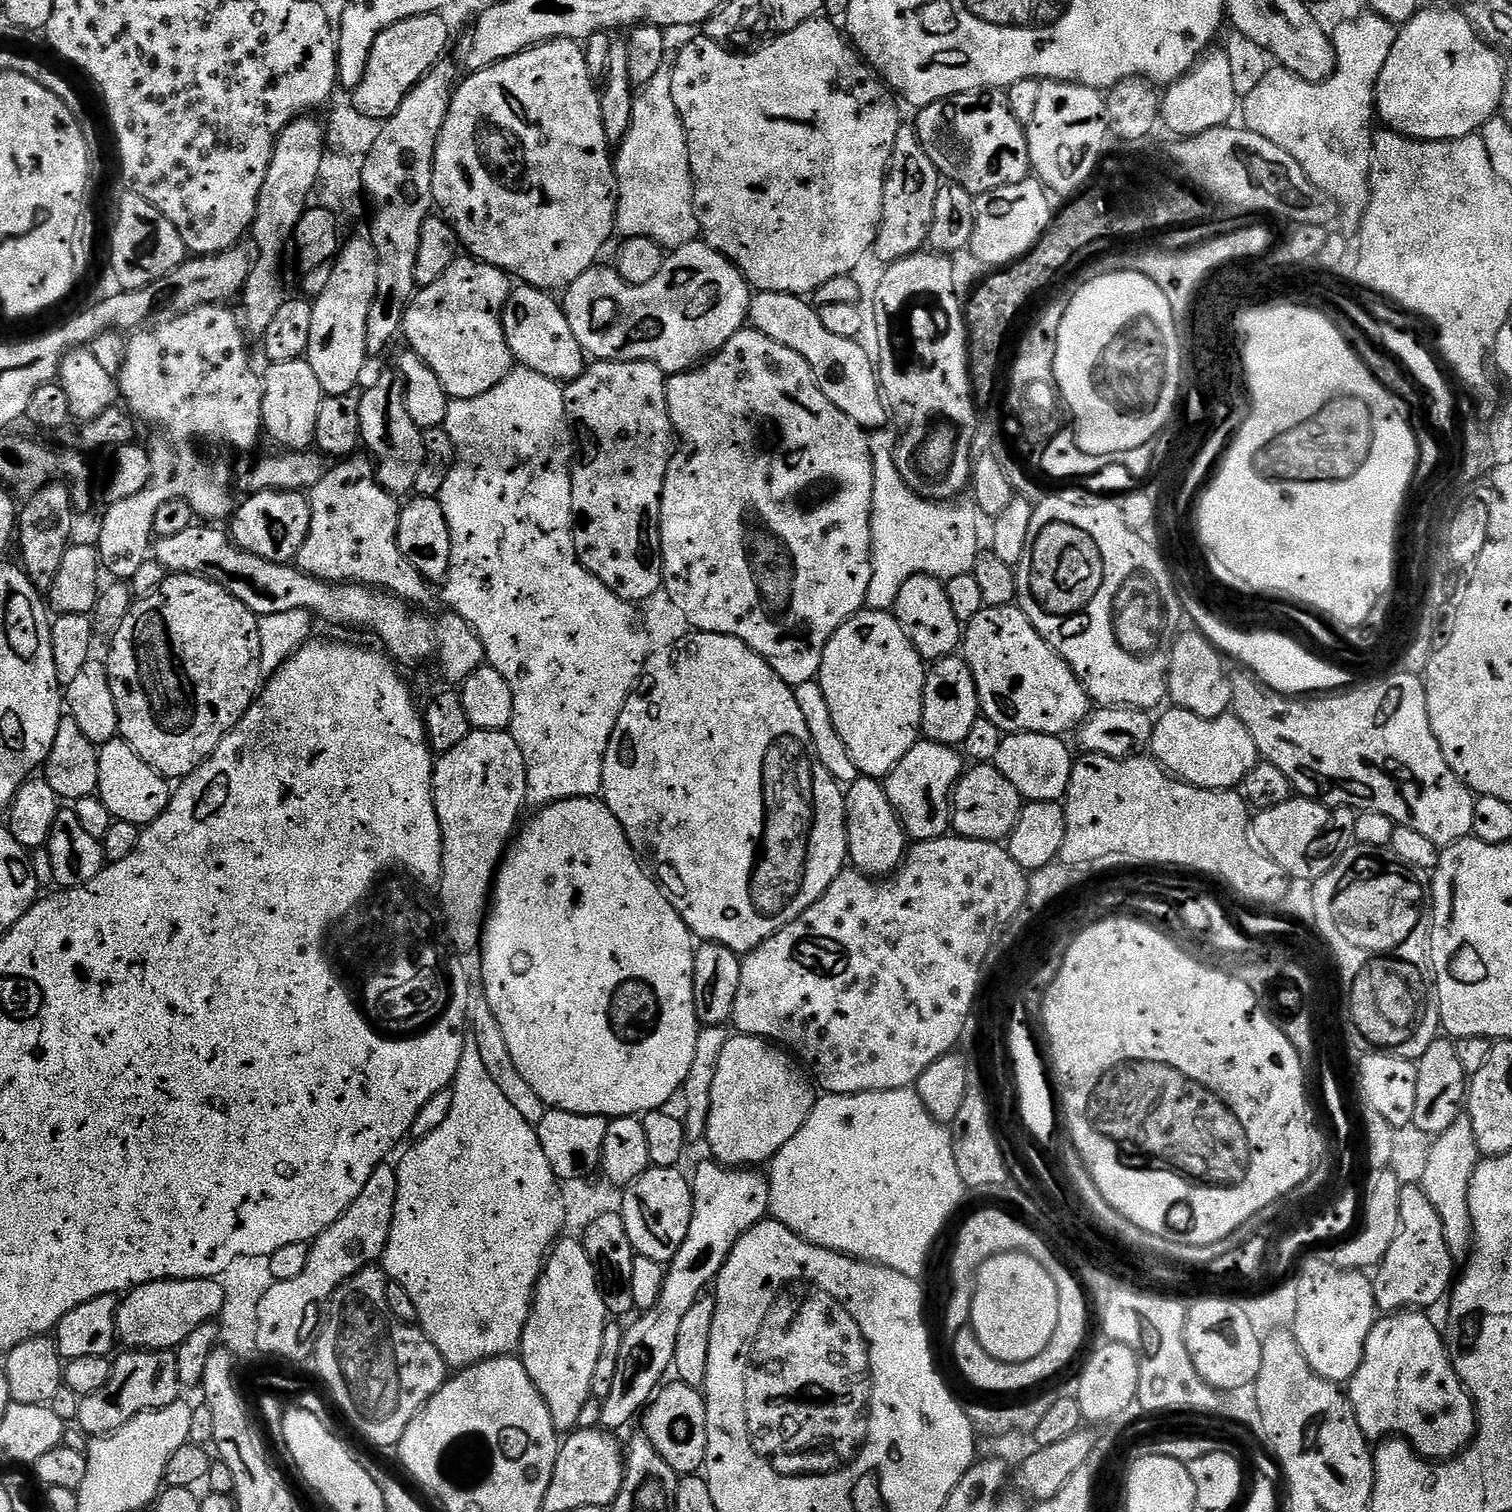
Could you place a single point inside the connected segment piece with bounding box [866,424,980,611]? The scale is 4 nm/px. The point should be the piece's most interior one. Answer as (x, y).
(910, 536)

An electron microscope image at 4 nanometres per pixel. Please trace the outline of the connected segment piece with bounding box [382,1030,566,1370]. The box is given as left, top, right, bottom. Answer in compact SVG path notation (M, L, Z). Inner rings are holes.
M471 1030L464 1033L462 1058L458 1058L458 1070L452 1079L450 1091L452 1101L450 1114L446 1114L446 1122L442 1122L438 1130L419 1137L415 1141L416 1145L401 1158L400 1164L395 1165L398 1198L394 1202L394 1218L390 1226L388 1245L382 1257L382 1267L391 1283L402 1286L402 1290L410 1294L414 1302L418 1326L426 1334L426 1338L430 1338L430 1342L438 1346L438 1354L442 1354L449 1369L459 1370L469 1368L471 1364L480 1364L483 1360L493 1360L499 1356L519 1353L522 1334L530 1318L532 1297L536 1294L536 1284L540 1280L540 1271L544 1269L544 1262L548 1258L552 1245L561 1239L565 1231L566 1209L563 1205L561 1181L556 1179L554 1170L550 1170L550 1161L542 1150L542 1142L538 1142L536 1125L522 1118L521 1112L506 1099L506 1094L502 1094L502 1090L494 1083L494 1078L490 1078L478 1051L478 1042L474 1039Z

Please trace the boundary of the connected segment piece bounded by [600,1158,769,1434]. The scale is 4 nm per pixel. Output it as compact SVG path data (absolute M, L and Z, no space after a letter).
M705 1158L690 1172L692 1217L690 1230L686 1230L686 1242L682 1242L678 1254L674 1254L666 1266L658 1302L648 1312L639 1313L635 1317L637 1320L629 1328L623 1329L614 1386L610 1394L606 1394L606 1398L600 1401L601 1429L616 1434L619 1428L626 1427L635 1416L637 1419L665 1383L664 1375L672 1372L674 1341L678 1339L682 1317L690 1311L694 1302L698 1302L709 1291L726 1258L730 1258L730 1250L734 1250L738 1238L742 1238L746 1230L769 1215L768 1176L760 1172L763 1171L725 1168L711 1158Z

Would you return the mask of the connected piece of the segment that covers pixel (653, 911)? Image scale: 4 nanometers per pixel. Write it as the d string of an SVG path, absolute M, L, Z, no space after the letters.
M587 796L555 800L553 804L543 805L537 812L540 813L525 828L523 825L511 841L494 877L490 889L490 907L484 918L478 949L484 997L494 1018L498 1018L502 1038L506 1038L506 1050L510 1050L510 1058L514 1058L518 1074L526 1078L530 1090L534 1090L534 1094L538 1094L538 1098L542 1098L549 1109L609 1118L639 1117L645 1112L663 1109L671 1102L672 1095L675 1092L677 1095L683 1089L686 1074L690 1074L690 1066L694 1066L694 1049L698 1046L698 1034L702 1027L694 1010L694 958L697 945L692 931L668 901L668 893L649 873L649 877L644 873L640 865L641 857L629 842L626 830L622 830L622 822L614 818L603 799Z

